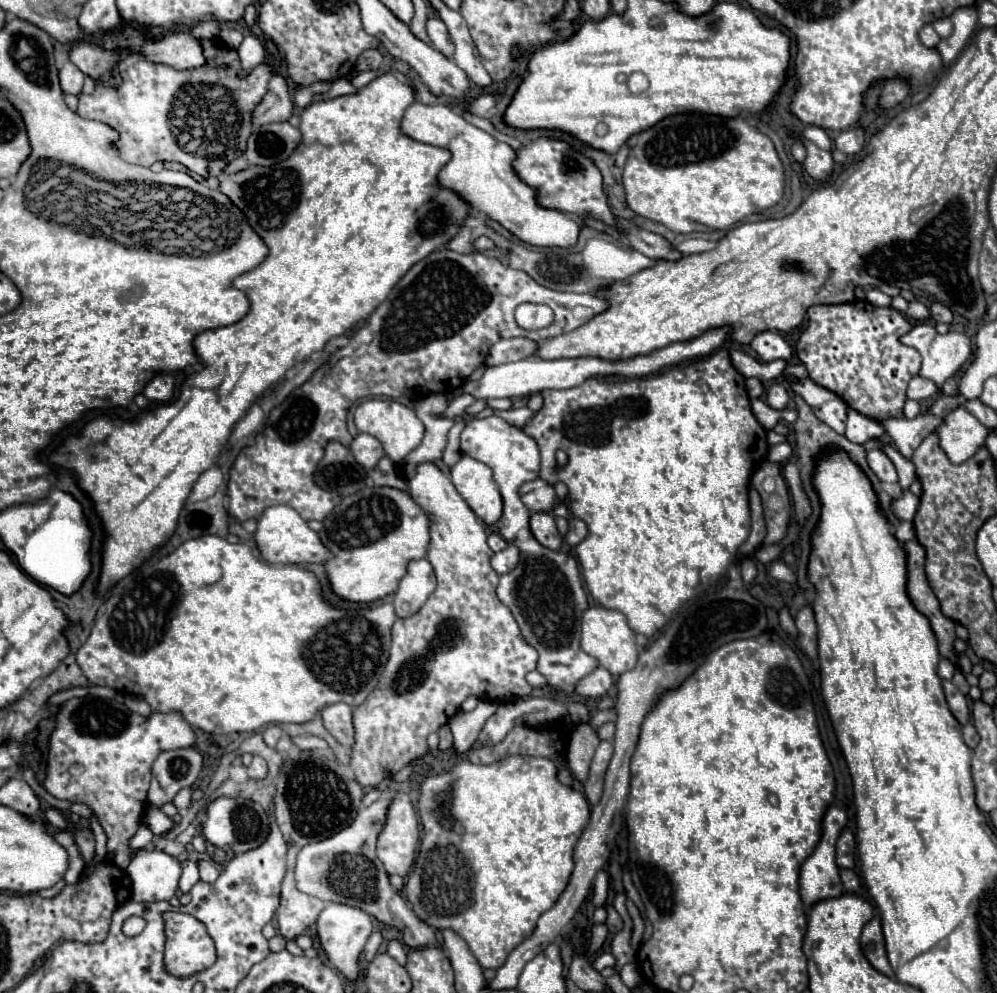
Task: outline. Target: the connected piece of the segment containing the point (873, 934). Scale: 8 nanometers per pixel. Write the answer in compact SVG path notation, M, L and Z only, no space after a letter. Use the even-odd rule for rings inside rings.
M874 917L862 931L862 937L860 937L860 945L862 945L862 951L866 955L866 959L874 965L874 969L878 969L880 973L888 975L888 977L894 977L894 971L888 963L888 957L886 957L886 947L884 947L884 935L882 935L882 923L880 923L880 917Z

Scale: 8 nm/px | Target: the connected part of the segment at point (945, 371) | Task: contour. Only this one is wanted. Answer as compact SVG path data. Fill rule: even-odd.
M916 323L914 329L902 337L902 343L918 349L922 355L920 375L932 379L938 387L952 377L970 357L970 339L964 333L936 333L930 323Z

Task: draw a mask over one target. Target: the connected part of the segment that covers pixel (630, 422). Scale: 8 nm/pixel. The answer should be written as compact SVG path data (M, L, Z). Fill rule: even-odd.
M718 349L708 357L702 357L688 365L670 367L655 376L628 378L623 381L606 381L606 379L590 377L582 385L566 391L542 391L542 397L544 397L544 407L538 413L534 413L534 417L524 425L524 433L534 437L540 447L540 455L542 455L540 479L544 479L550 485L556 485L558 481L564 483L568 487L568 497L570 497L568 507L572 515L582 519L588 525L588 537L576 545L576 555L580 561L582 577L586 581L586 589L595 603L608 609L622 611L628 619L628 625L636 633L652 637L658 629L662 629L668 623L674 611L698 591L698 587L702 587L704 583L718 581L718 577L728 569L738 547L746 541L750 533L748 481L756 471L756 467L766 459L768 443L766 443L766 431L756 421L750 409L750 399L746 393L746 377L732 367L728 349ZM558 449L564 449L570 457L564 469L554 467L554 453Z

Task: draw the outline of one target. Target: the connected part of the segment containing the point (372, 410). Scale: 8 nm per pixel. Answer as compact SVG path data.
M368 399L368 401L360 403L354 413L354 423L356 423L358 431L376 437L382 443L386 455L394 463L400 463L412 449L416 449L424 435L424 425L418 419L418 415L414 413L414 409L410 409L398 401L392 401L392 399Z

